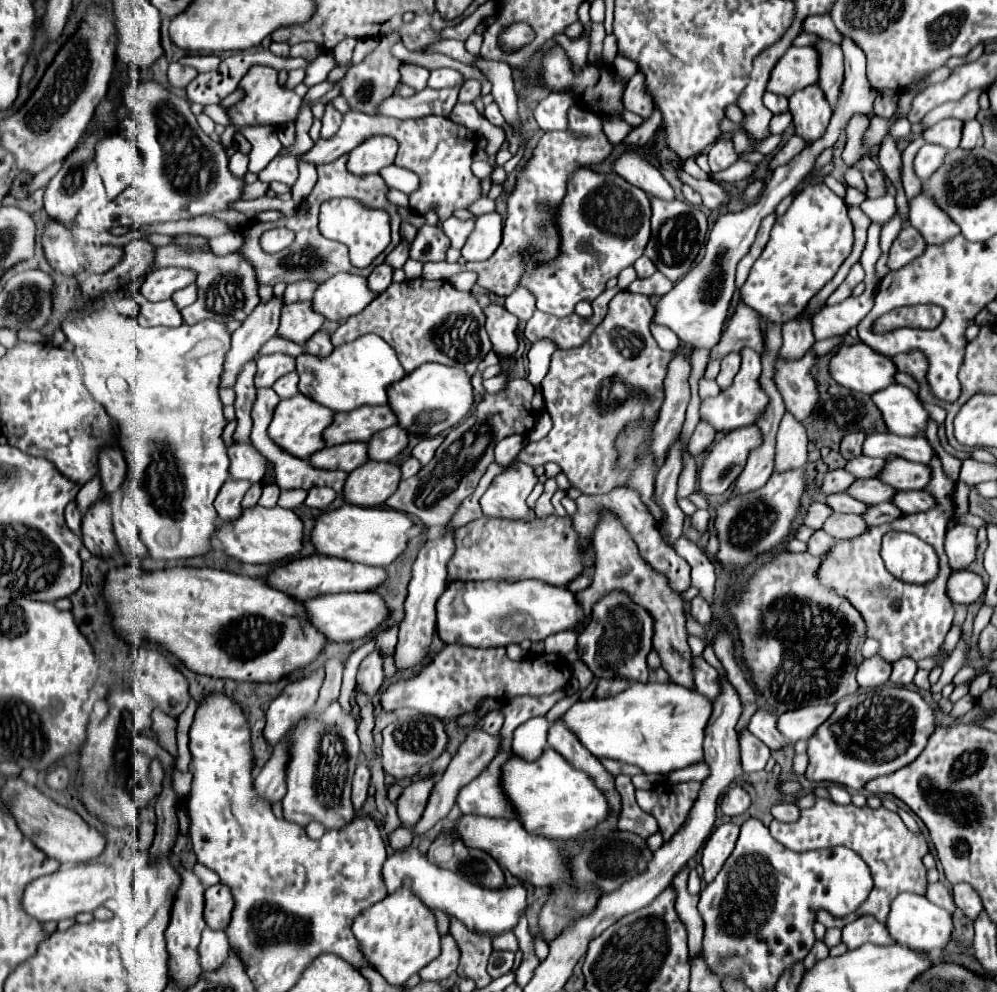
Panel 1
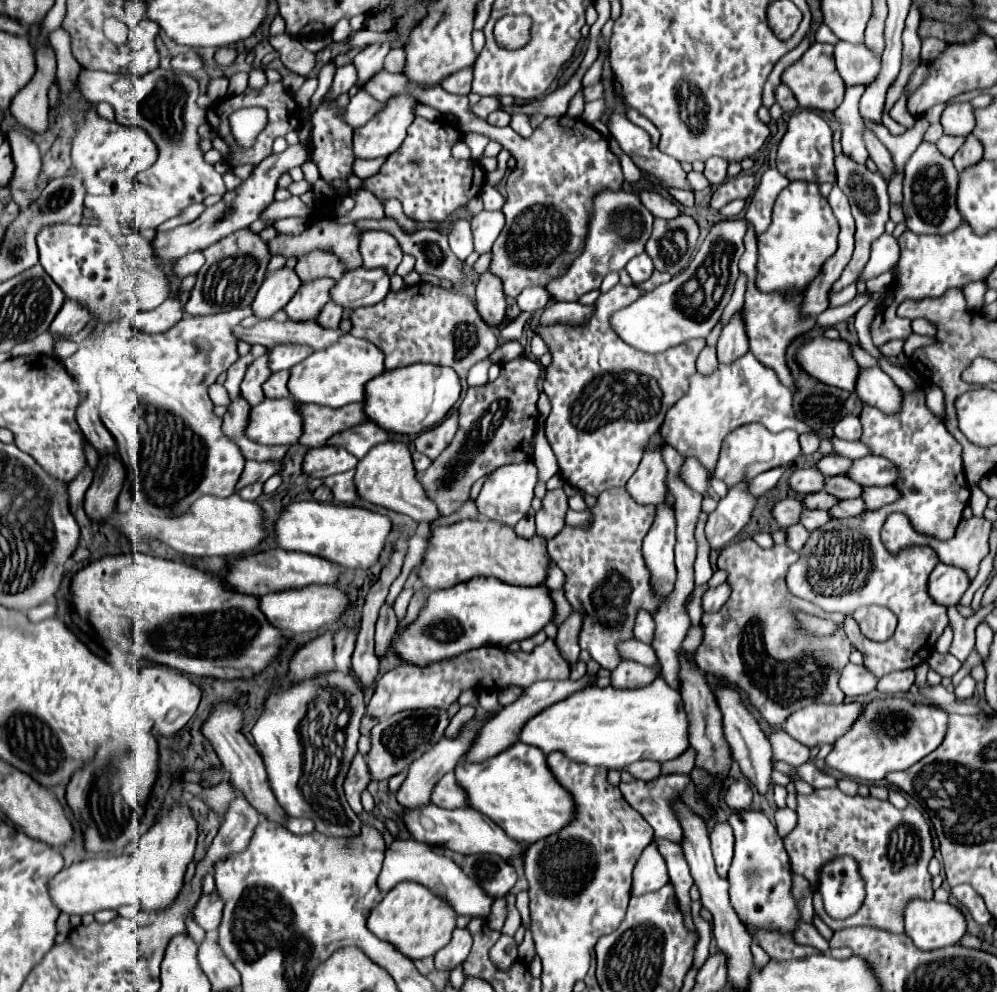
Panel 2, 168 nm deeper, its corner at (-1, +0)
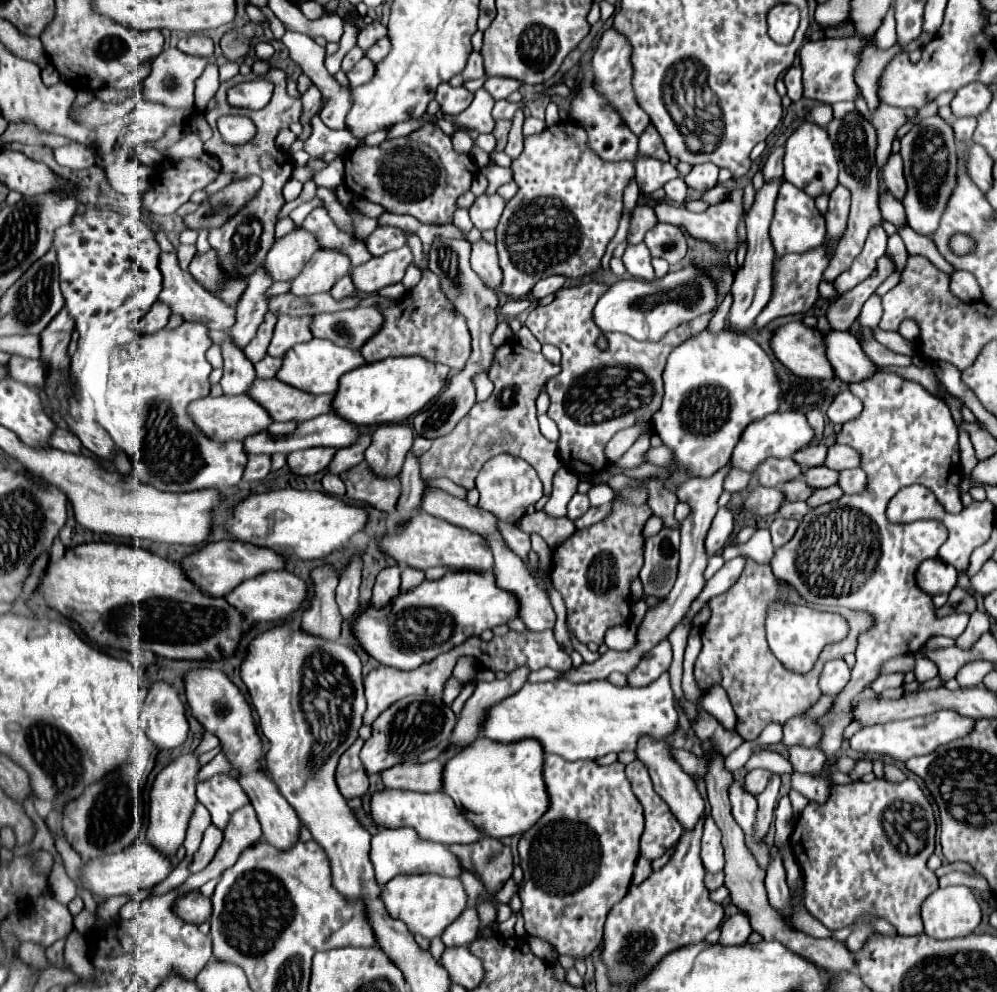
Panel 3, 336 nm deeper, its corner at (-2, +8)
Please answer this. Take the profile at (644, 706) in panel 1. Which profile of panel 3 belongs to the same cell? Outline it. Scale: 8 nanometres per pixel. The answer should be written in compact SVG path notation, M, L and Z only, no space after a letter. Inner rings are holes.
M661 674L653 684L643 688L633 688L629 684L615 686L609 680L591 680L585 684L571 684L567 680L559 682L539 682L539 684L525 684L517 694L505 698L497 708L491 708L485 724L483 736L495 742L515 742L521 738L535 738L541 742L545 754L557 754L565 760L597 760L609 752L635 752L637 744L643 736L653 740L667 740L675 734L679 726L677 710L675 710L675 696L669 684L669 674Z

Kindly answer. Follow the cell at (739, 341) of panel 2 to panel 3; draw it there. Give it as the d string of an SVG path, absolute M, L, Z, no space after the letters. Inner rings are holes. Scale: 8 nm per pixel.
M773 182L773 186L763 186L753 202L753 208L749 210L749 216L747 216L747 256L745 256L743 268L739 268L739 272L735 274L735 282L731 286L733 306L731 306L731 312L727 318L729 326L739 334L747 334L747 330L753 326L757 314L765 308L765 304L771 298L771 270L773 270L775 254L773 254L773 244L769 242L769 224L771 224L779 184L781 182Z

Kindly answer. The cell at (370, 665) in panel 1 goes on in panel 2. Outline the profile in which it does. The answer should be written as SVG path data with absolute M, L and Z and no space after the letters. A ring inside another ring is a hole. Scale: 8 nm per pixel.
M384 602L376 622L376 654L378 656L386 654L396 630L398 630L398 618L394 614L394 608Z

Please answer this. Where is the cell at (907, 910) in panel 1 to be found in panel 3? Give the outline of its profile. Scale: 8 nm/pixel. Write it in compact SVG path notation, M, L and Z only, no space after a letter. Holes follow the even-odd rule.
M967 886L939 888L921 904L921 920L925 926L925 934L935 940L961 938L961 936L971 934L981 922L981 904L979 904L977 894Z

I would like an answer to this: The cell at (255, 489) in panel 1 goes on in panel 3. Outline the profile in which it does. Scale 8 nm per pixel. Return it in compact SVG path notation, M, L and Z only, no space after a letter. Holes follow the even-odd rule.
M259 454L259 456L249 456L249 462L247 462L247 468L243 472L243 482L257 482L257 480L263 480L271 470L271 458L265 456L265 454Z

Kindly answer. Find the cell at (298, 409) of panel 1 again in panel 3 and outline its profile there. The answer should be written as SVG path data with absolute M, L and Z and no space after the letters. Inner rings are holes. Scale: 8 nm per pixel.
M219 396L219 398L201 398L189 406L191 418L201 426L203 434L217 442L227 442L227 440L245 440L247 436L259 434L261 430L267 430L273 424L271 414L255 402L251 396Z

